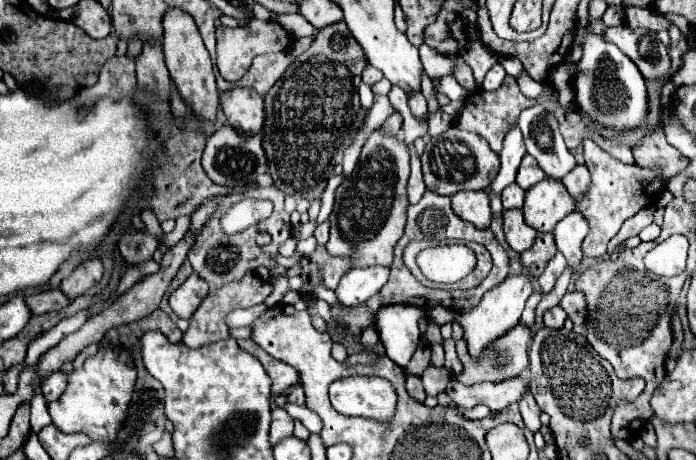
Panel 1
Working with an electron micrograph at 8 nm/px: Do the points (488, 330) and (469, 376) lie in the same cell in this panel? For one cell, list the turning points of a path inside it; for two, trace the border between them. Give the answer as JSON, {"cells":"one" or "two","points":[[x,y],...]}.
{"cells":"two","points":[[463,339],[465,340],[470,358],[473,361],[479,361],[483,353],[490,349],[496,340],[504,337],[504,334],[507,334],[520,323]]}

